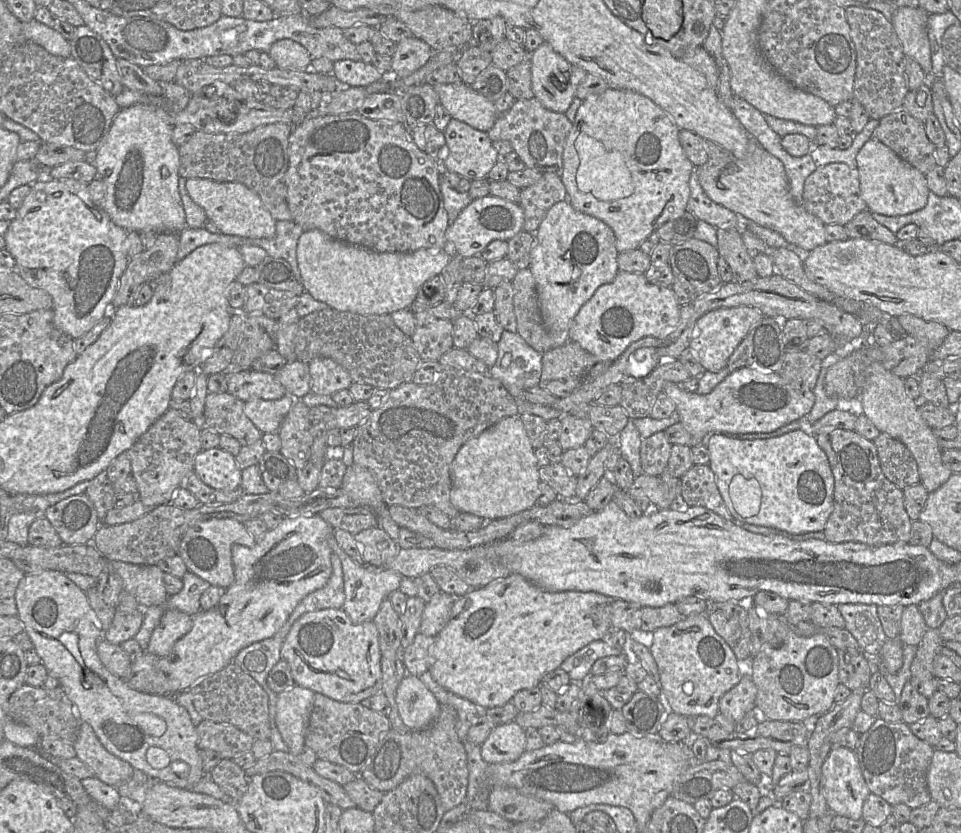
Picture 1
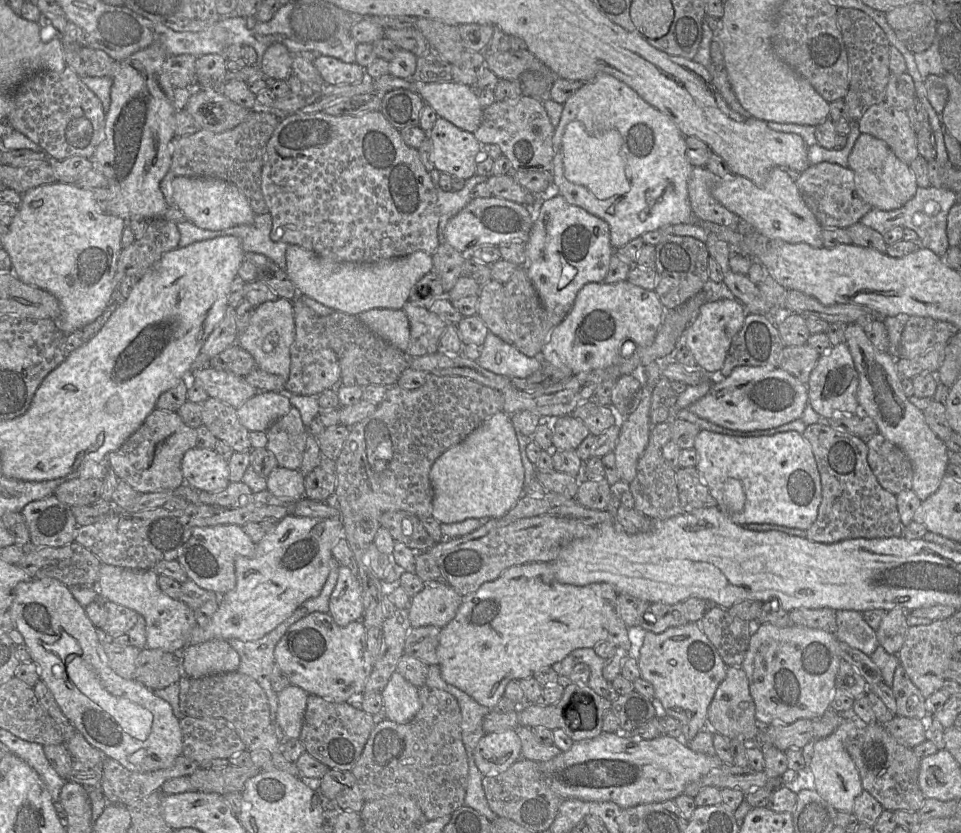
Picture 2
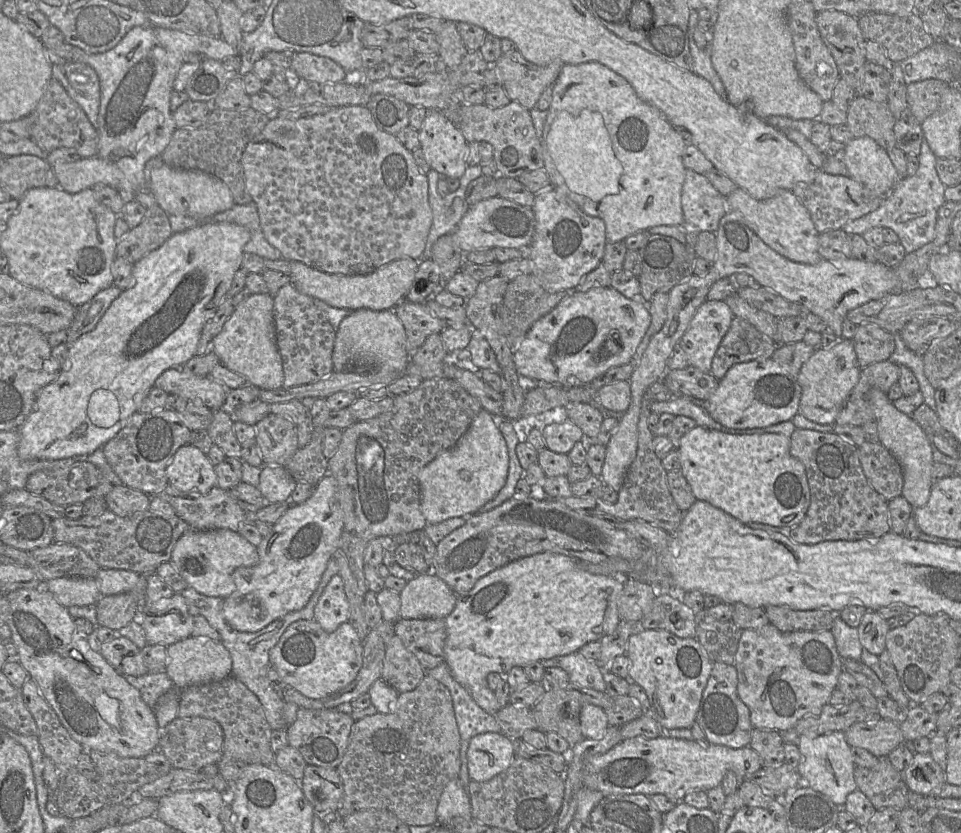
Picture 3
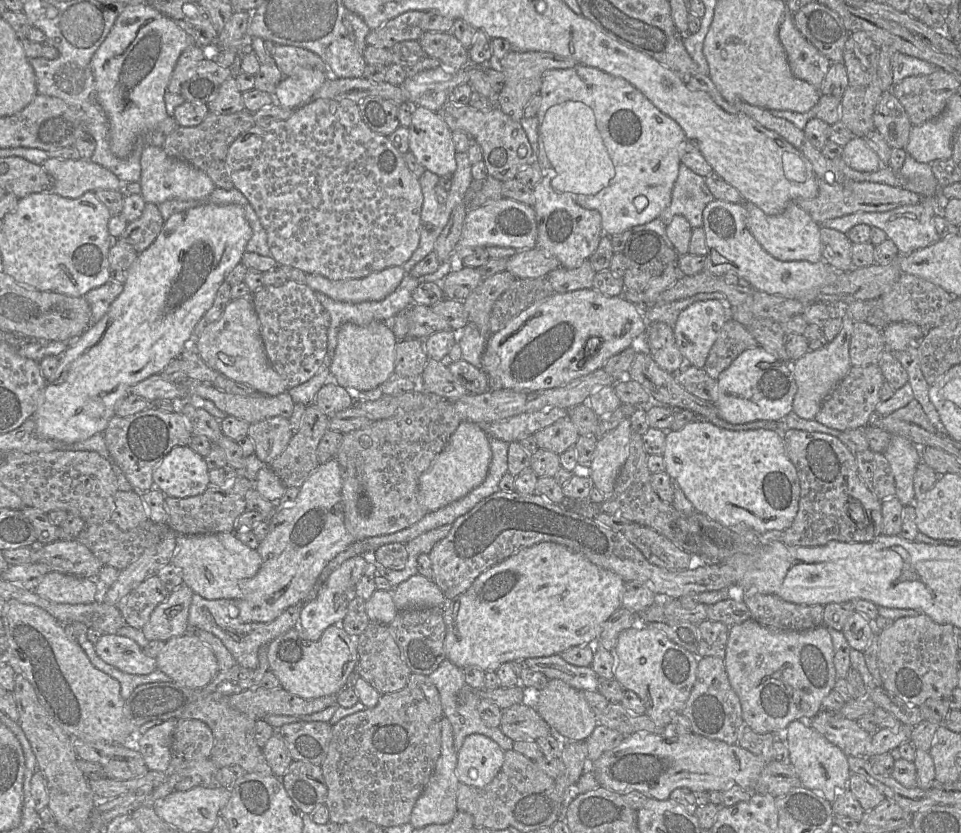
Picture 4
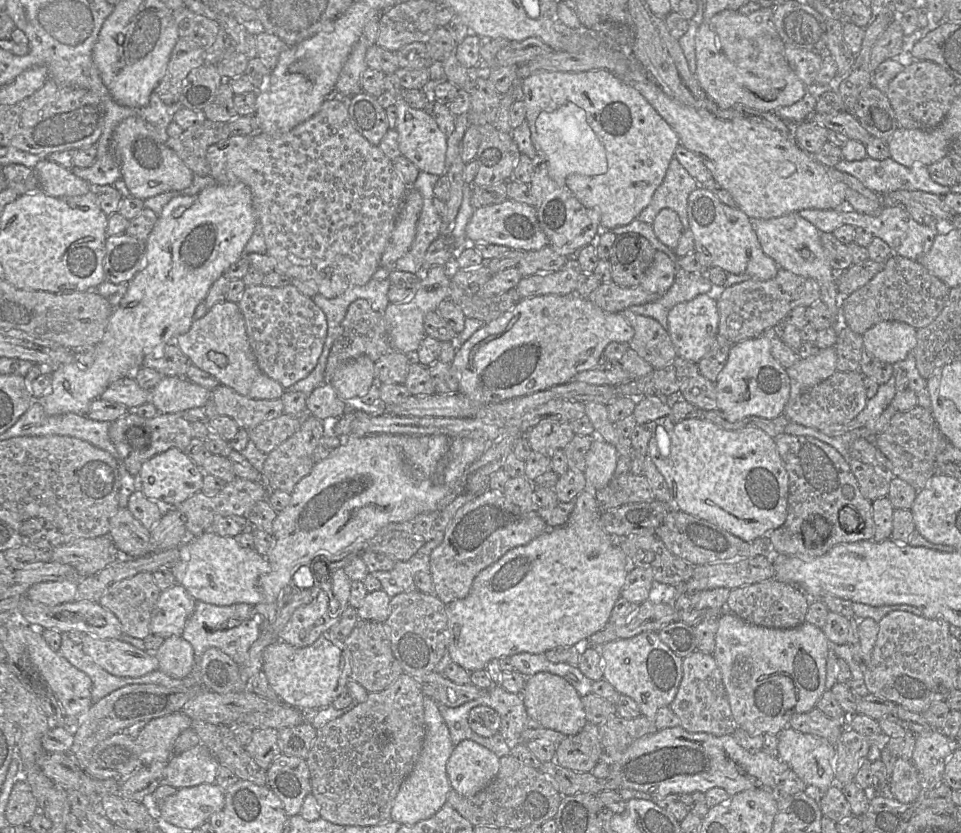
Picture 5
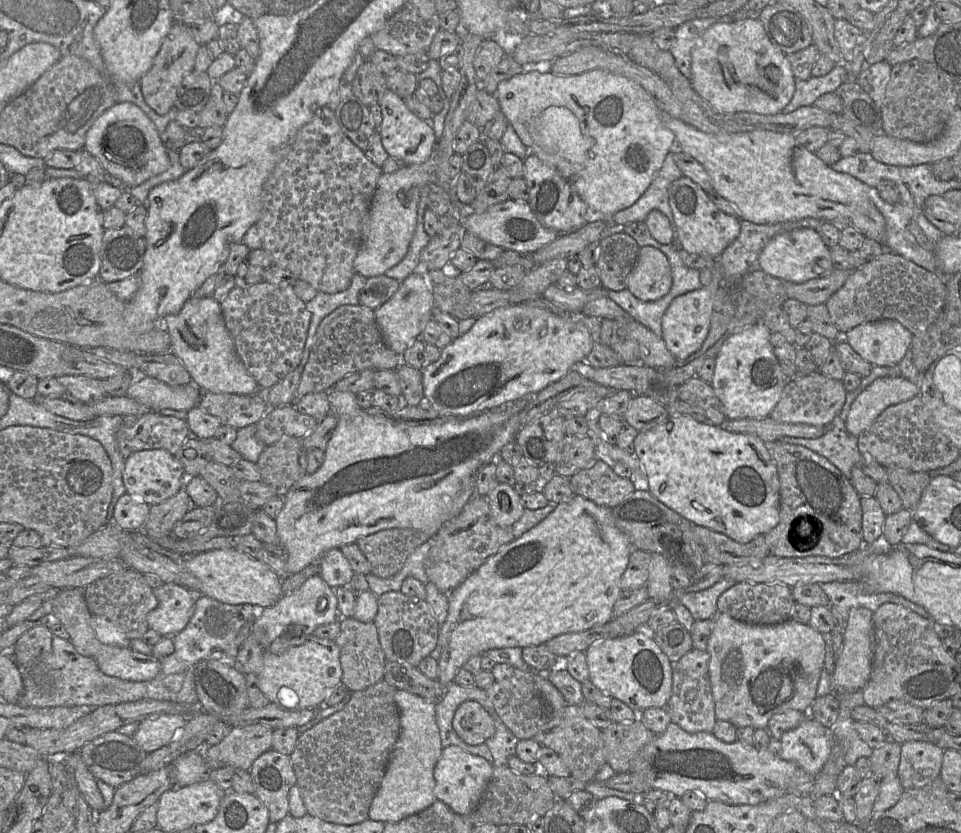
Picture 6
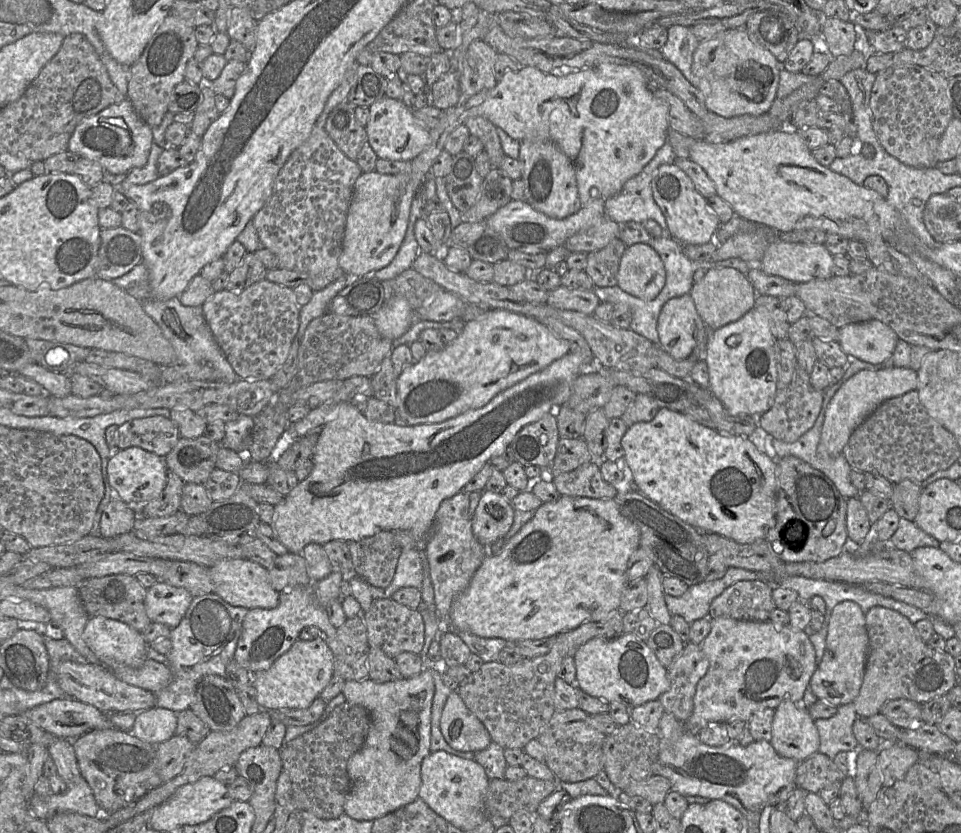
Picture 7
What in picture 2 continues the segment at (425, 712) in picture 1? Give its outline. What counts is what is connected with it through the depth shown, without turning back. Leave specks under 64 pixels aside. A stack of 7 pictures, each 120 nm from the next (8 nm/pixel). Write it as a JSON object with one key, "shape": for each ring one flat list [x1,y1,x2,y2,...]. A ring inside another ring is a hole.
{"shape":[[394,672,381,691,386,719,399,724,409,723,421,708,418,691,419,688]]}

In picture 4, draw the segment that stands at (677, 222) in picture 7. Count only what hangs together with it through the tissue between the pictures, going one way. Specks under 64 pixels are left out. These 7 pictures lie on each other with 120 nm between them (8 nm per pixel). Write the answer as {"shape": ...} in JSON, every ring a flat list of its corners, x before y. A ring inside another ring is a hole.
{"shape":[[714,199,703,210,702,217,707,246,703,271,721,277,733,272,757,291,797,299,805,304,815,303,819,288,833,283,838,277,839,272,824,260,817,263,781,261,771,256,747,229,746,209,742,203]]}

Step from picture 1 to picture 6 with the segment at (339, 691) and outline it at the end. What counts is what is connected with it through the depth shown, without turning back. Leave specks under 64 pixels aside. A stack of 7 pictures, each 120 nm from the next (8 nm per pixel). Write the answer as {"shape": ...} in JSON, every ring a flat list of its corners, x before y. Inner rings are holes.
{"shape":[[306,637,300,646,294,646,281,654,263,652,263,667,258,674,259,688,270,703,283,710,301,710,324,706,329,693,341,682,340,649,335,641]]}

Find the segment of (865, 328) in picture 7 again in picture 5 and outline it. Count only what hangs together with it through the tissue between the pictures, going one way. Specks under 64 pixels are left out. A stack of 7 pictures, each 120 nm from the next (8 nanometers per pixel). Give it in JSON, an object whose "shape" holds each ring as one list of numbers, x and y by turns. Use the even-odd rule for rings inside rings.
{"shape":[[883,321,863,335,864,350,879,361,894,364,906,359,917,343,917,329,899,321]]}

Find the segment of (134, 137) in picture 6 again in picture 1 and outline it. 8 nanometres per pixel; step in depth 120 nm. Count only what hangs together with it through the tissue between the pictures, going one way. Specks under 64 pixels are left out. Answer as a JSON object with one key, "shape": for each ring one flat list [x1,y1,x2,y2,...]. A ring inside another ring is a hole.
{"shape":[[189,178,186,189,191,199,206,213,208,222,213,223,221,233,248,238,272,238,276,233,276,220,264,207,260,197,244,184,239,182,217,182,211,179]]}

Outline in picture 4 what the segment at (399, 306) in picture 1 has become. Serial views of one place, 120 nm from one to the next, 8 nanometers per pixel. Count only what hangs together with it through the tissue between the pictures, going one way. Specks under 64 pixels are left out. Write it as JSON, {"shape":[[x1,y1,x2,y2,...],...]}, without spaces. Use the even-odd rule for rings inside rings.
{"shape":[[391,266,364,278,330,280,319,274,307,273,306,284,315,292,351,303,380,301,391,294,407,274,402,266]]}

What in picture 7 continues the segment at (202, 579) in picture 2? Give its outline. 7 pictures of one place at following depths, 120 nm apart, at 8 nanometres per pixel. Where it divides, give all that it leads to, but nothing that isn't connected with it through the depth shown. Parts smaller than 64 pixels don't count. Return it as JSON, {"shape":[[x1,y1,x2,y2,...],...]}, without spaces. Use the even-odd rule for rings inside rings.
{"shape":[[246,558,225,559,209,568,209,574,213,583,213,593,235,607,247,609,276,608,280,601,280,592,272,585,269,572,261,565]]}

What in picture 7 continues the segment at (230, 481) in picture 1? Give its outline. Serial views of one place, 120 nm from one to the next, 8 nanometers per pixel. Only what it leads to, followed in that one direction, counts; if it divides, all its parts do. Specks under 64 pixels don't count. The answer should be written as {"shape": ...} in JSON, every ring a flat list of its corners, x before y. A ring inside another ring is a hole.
{"shape":[[138,447,115,450,107,464,110,486,117,491,121,500,135,507,142,506,161,494,166,485,167,471,164,458]]}

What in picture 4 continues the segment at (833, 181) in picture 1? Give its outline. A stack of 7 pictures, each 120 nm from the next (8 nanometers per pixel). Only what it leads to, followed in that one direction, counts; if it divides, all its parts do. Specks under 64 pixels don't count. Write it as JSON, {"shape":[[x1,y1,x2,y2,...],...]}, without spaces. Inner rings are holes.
{"shape":[[818,178,817,196,812,199,797,199,796,202,816,223,821,225,829,219,858,212,886,212,901,206,917,204,920,200,921,195,918,193,884,183,848,181,842,185,831,185]]}

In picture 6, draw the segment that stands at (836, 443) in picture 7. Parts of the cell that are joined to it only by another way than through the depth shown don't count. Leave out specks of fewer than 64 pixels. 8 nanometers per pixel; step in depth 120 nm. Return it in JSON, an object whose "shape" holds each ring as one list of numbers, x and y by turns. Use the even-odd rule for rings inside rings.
{"shape":[[904,377,874,380,853,401,846,419,849,434,859,436,888,407,919,396,919,388]]}

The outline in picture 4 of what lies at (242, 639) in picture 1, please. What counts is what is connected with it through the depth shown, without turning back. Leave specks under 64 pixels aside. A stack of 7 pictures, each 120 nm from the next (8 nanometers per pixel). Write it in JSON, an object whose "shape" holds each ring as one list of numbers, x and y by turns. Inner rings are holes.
{"shape":[[333,457,320,464,305,480,294,501,285,508,278,508,270,518,270,530,256,549,262,557,262,566,254,577,241,582,241,599,237,605,242,622,271,622,287,608,306,600,311,592,318,589,319,576,324,567,354,542,344,524,342,486,342,468]]}

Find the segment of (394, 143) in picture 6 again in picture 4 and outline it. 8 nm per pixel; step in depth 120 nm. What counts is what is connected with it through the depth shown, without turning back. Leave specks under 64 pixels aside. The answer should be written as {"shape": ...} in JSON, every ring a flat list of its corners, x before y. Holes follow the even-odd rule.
{"shape":[[412,106,409,150,418,162,438,176,451,176,456,170,456,149,452,130,438,112]]}

